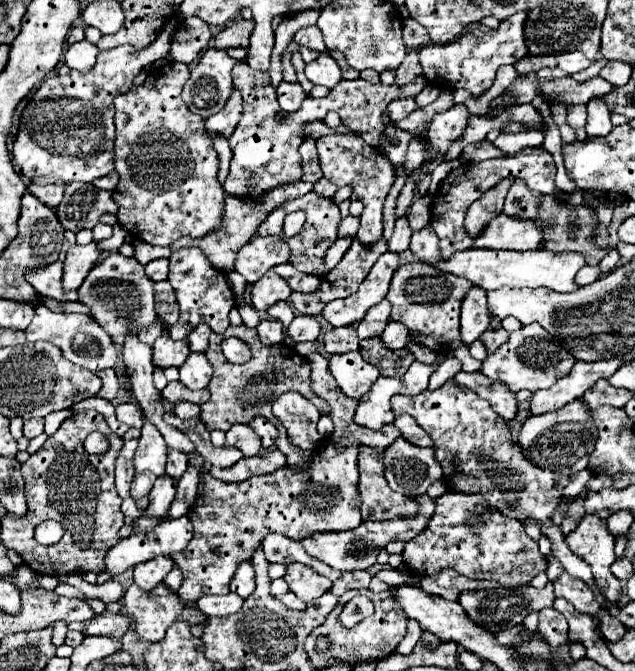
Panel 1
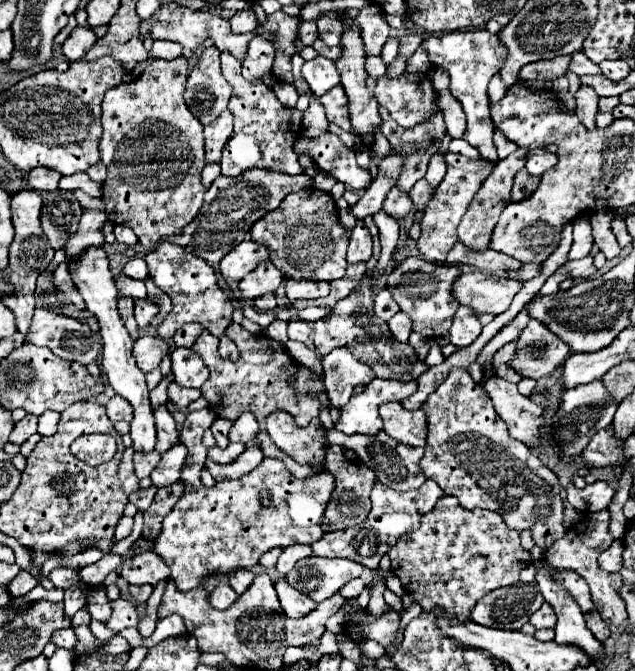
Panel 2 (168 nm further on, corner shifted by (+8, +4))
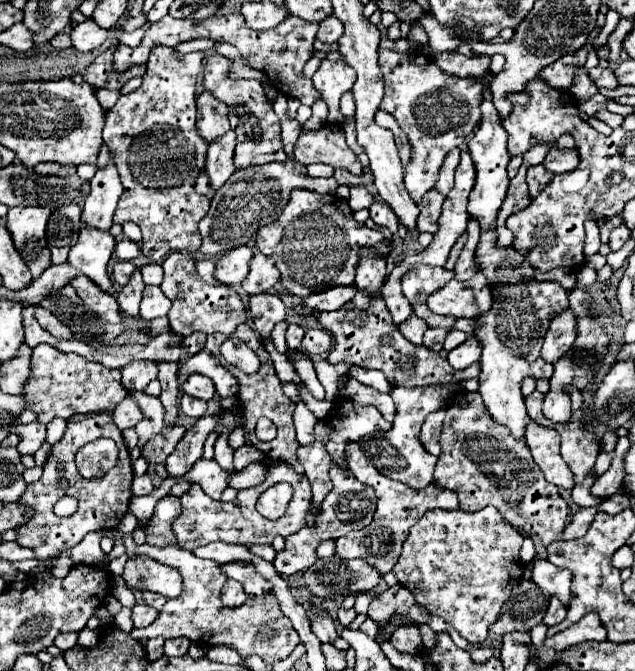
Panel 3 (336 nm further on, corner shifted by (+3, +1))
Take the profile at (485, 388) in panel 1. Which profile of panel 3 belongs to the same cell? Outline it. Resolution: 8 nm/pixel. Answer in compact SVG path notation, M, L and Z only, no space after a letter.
M530 420L526 426L526 442L534 456L534 462L542 468L546 480L560 488L572 490L574 478L570 474L570 468L562 462L558 432Z

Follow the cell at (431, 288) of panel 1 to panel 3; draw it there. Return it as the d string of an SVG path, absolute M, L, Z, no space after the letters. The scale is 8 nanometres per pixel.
M418 266L410 272L406 272L402 276L402 292L408 298L408 302L414 308L414 314L418 318L422 318L430 328L446 328L450 330L456 324L454 316L438 316L434 314L428 304L426 298L436 292L438 288L442 288L444 284L448 284L454 278L452 270L446 268L434 268L434 266Z

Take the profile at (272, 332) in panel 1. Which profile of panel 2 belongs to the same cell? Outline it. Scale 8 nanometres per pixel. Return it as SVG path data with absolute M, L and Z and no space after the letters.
M273 321L269 327L265 327L265 335L267 337L271 337L271 339L275 339L277 343L281 343L281 345L285 345L287 341L289 341L289 337L287 337L287 323L285 321Z

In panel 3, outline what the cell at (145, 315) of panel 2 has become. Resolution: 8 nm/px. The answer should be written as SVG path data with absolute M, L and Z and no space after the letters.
M146 286L144 298L140 302L140 316L144 320L154 320L160 316L166 316L170 310L170 300L162 294L160 286Z

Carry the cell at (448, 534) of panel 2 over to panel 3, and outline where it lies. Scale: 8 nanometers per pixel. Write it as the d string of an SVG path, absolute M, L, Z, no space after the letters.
M486 506L478 512L464 510L430 510L412 528L402 544L402 554L394 566L394 574L402 586L406 586L416 602L430 614L440 616L446 624L458 630L458 634L470 644L484 642L488 626L498 620L500 608L510 598L514 584L524 578L524 562L518 556L524 536L514 530L494 506Z

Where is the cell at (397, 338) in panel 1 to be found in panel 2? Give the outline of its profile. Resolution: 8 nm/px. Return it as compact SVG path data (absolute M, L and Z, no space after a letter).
M397 313L389 319L389 329L391 329L391 335L399 341L399 343L407 343L409 335L411 335L411 319L405 315L405 313Z

